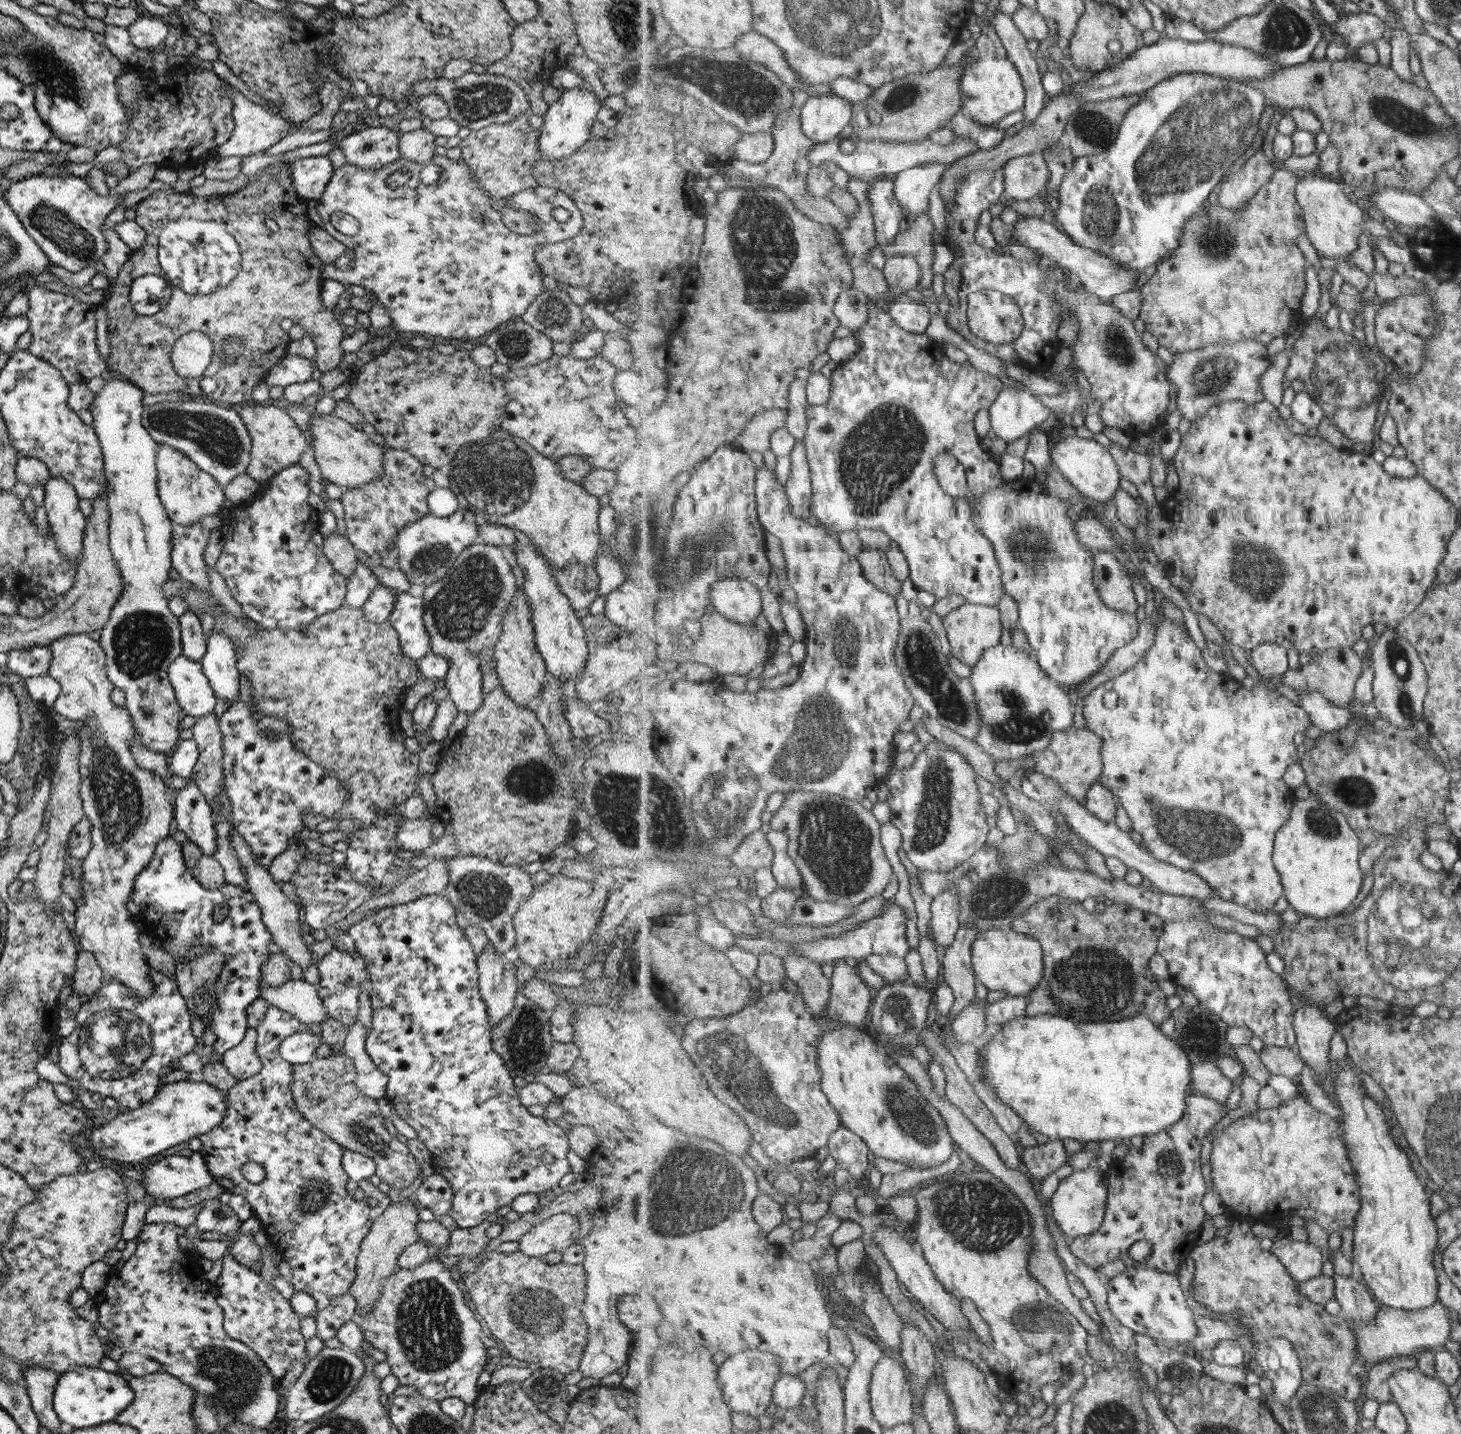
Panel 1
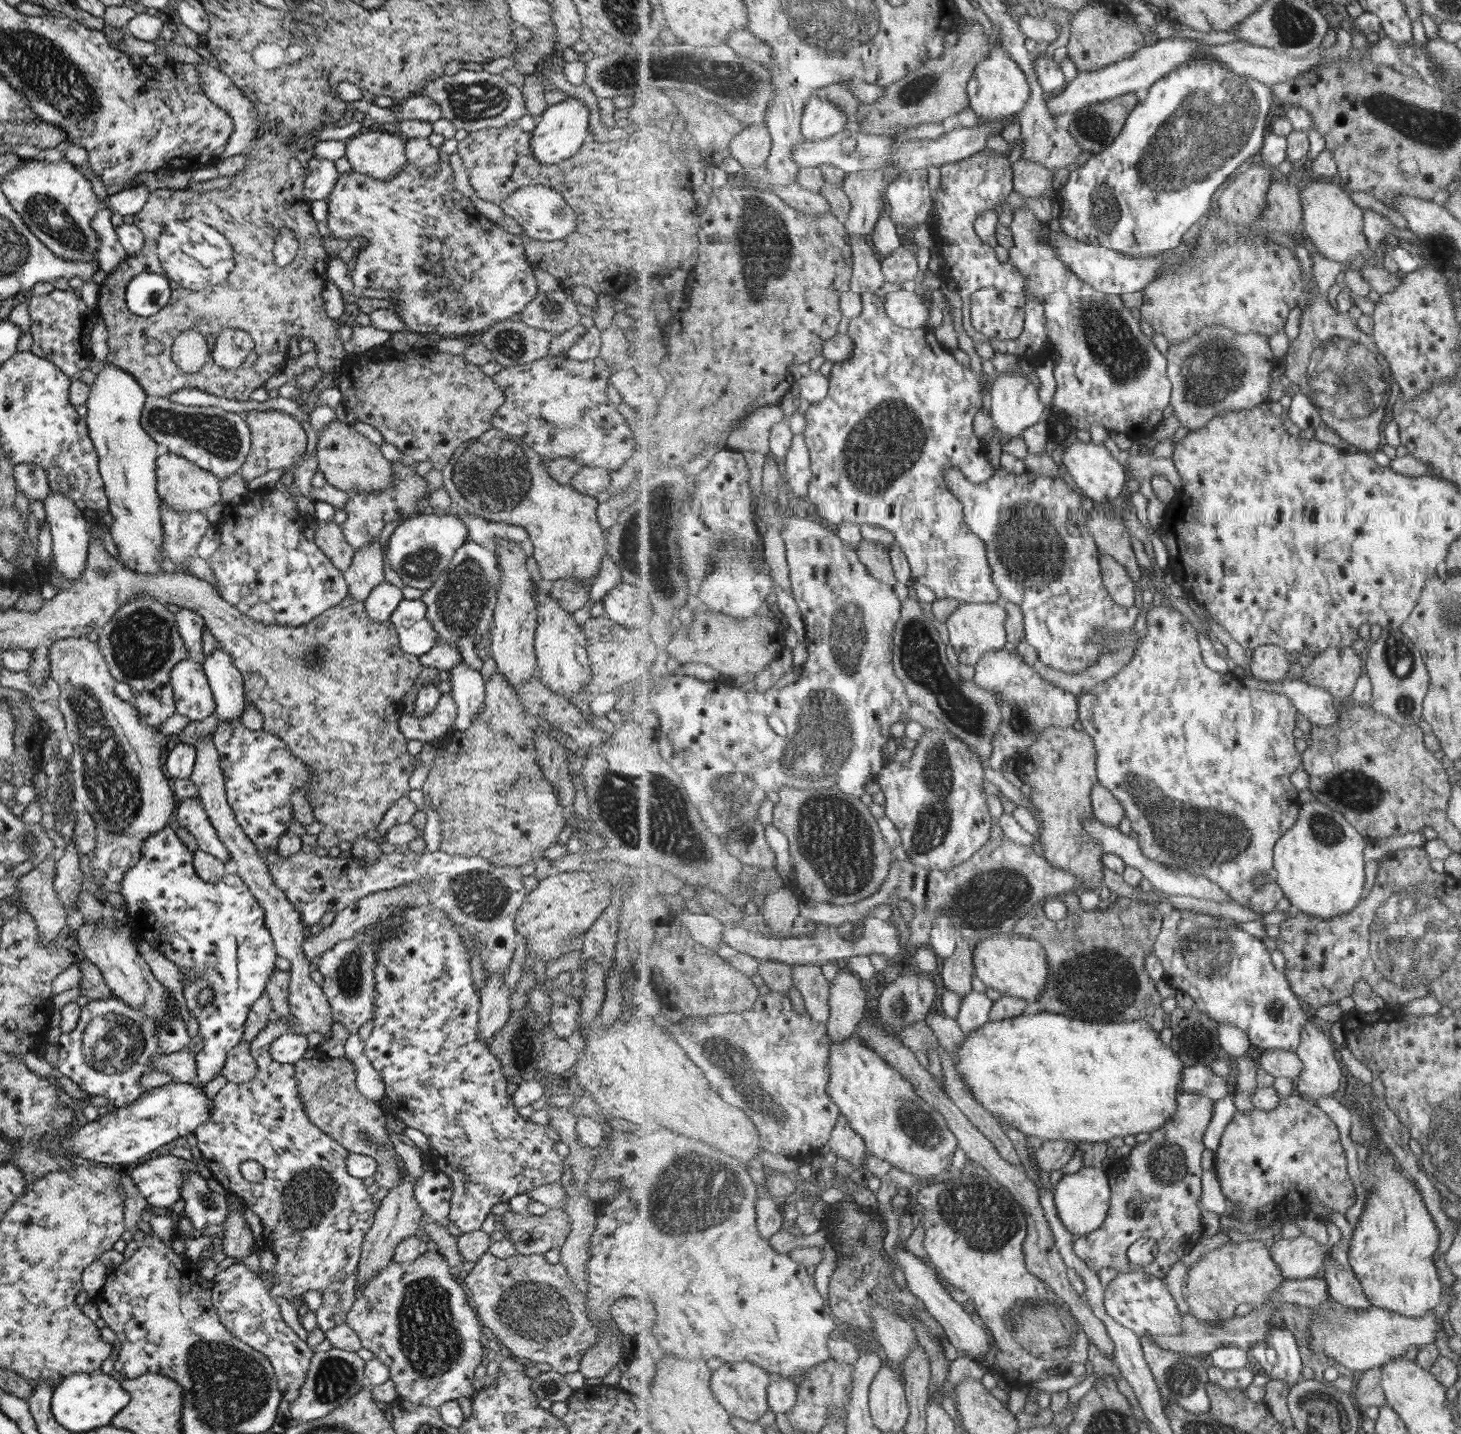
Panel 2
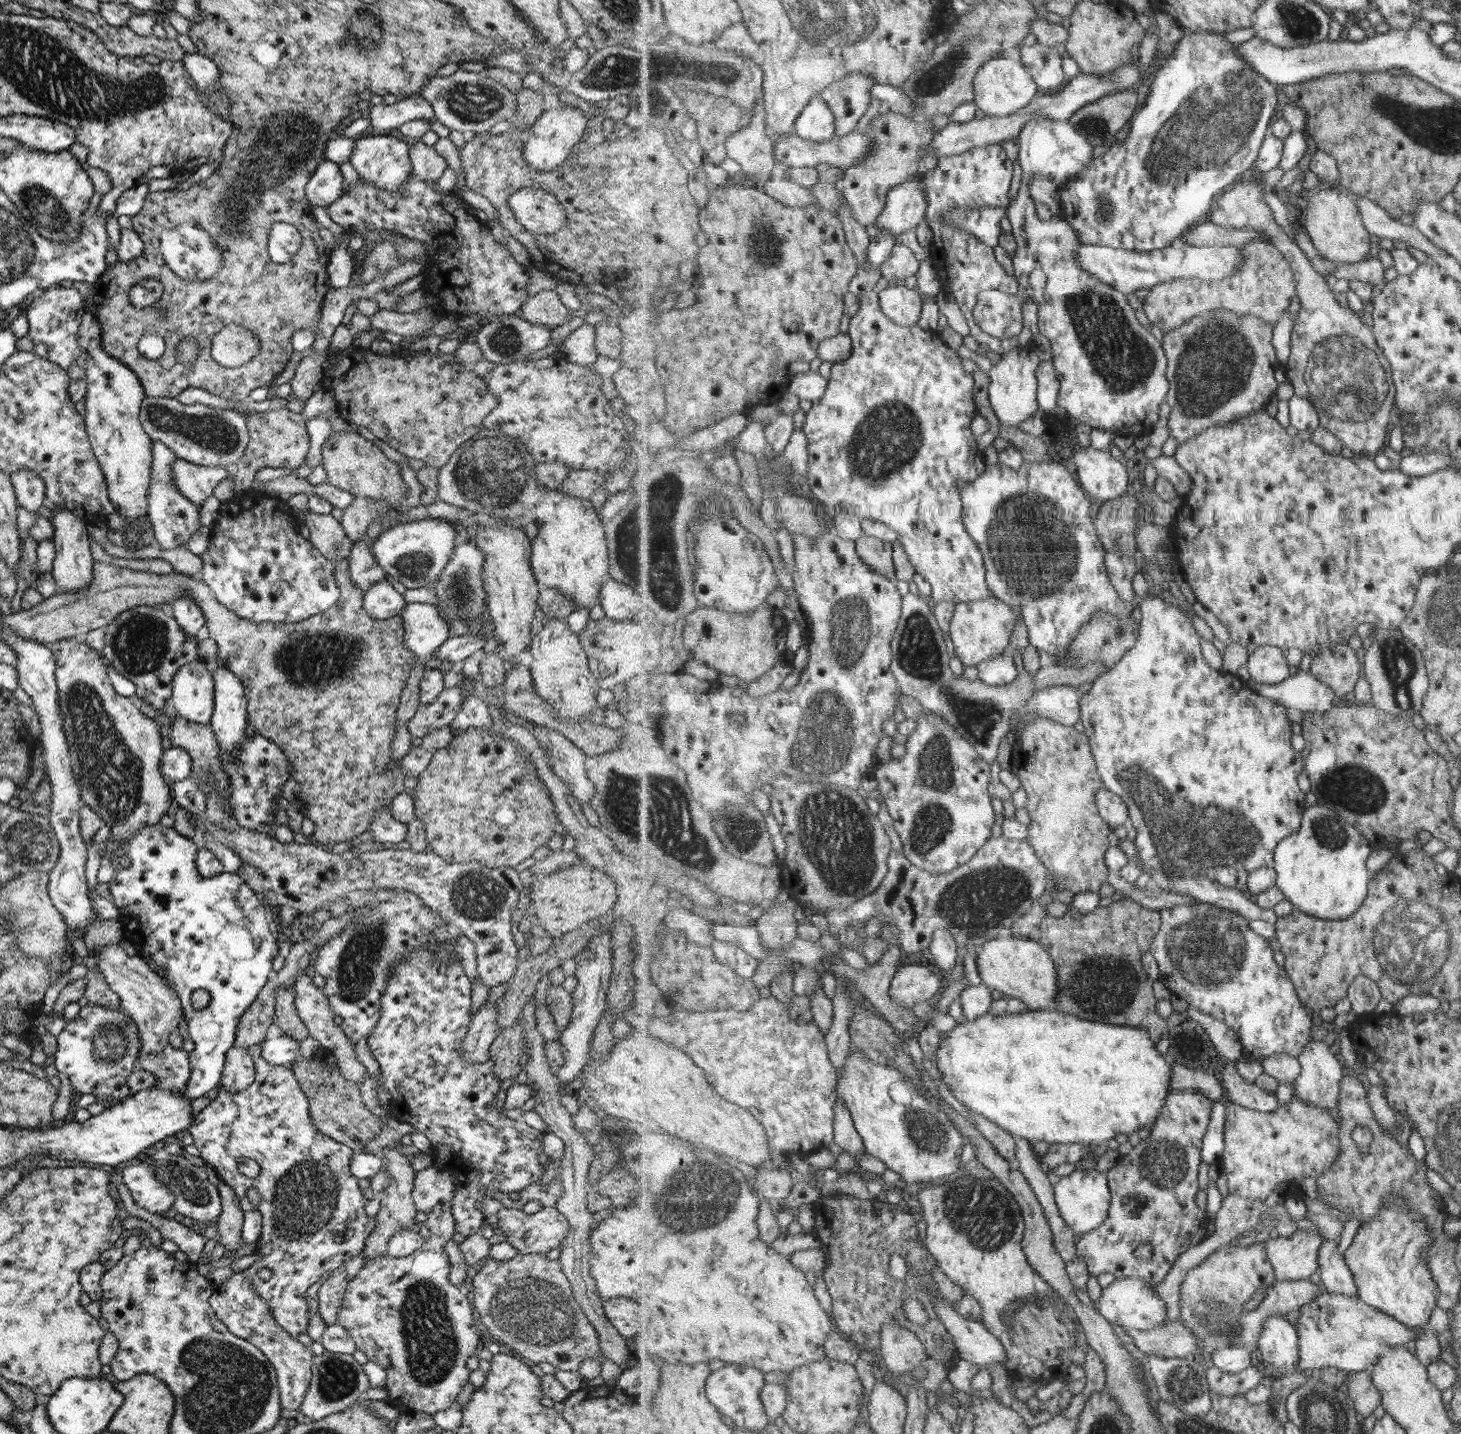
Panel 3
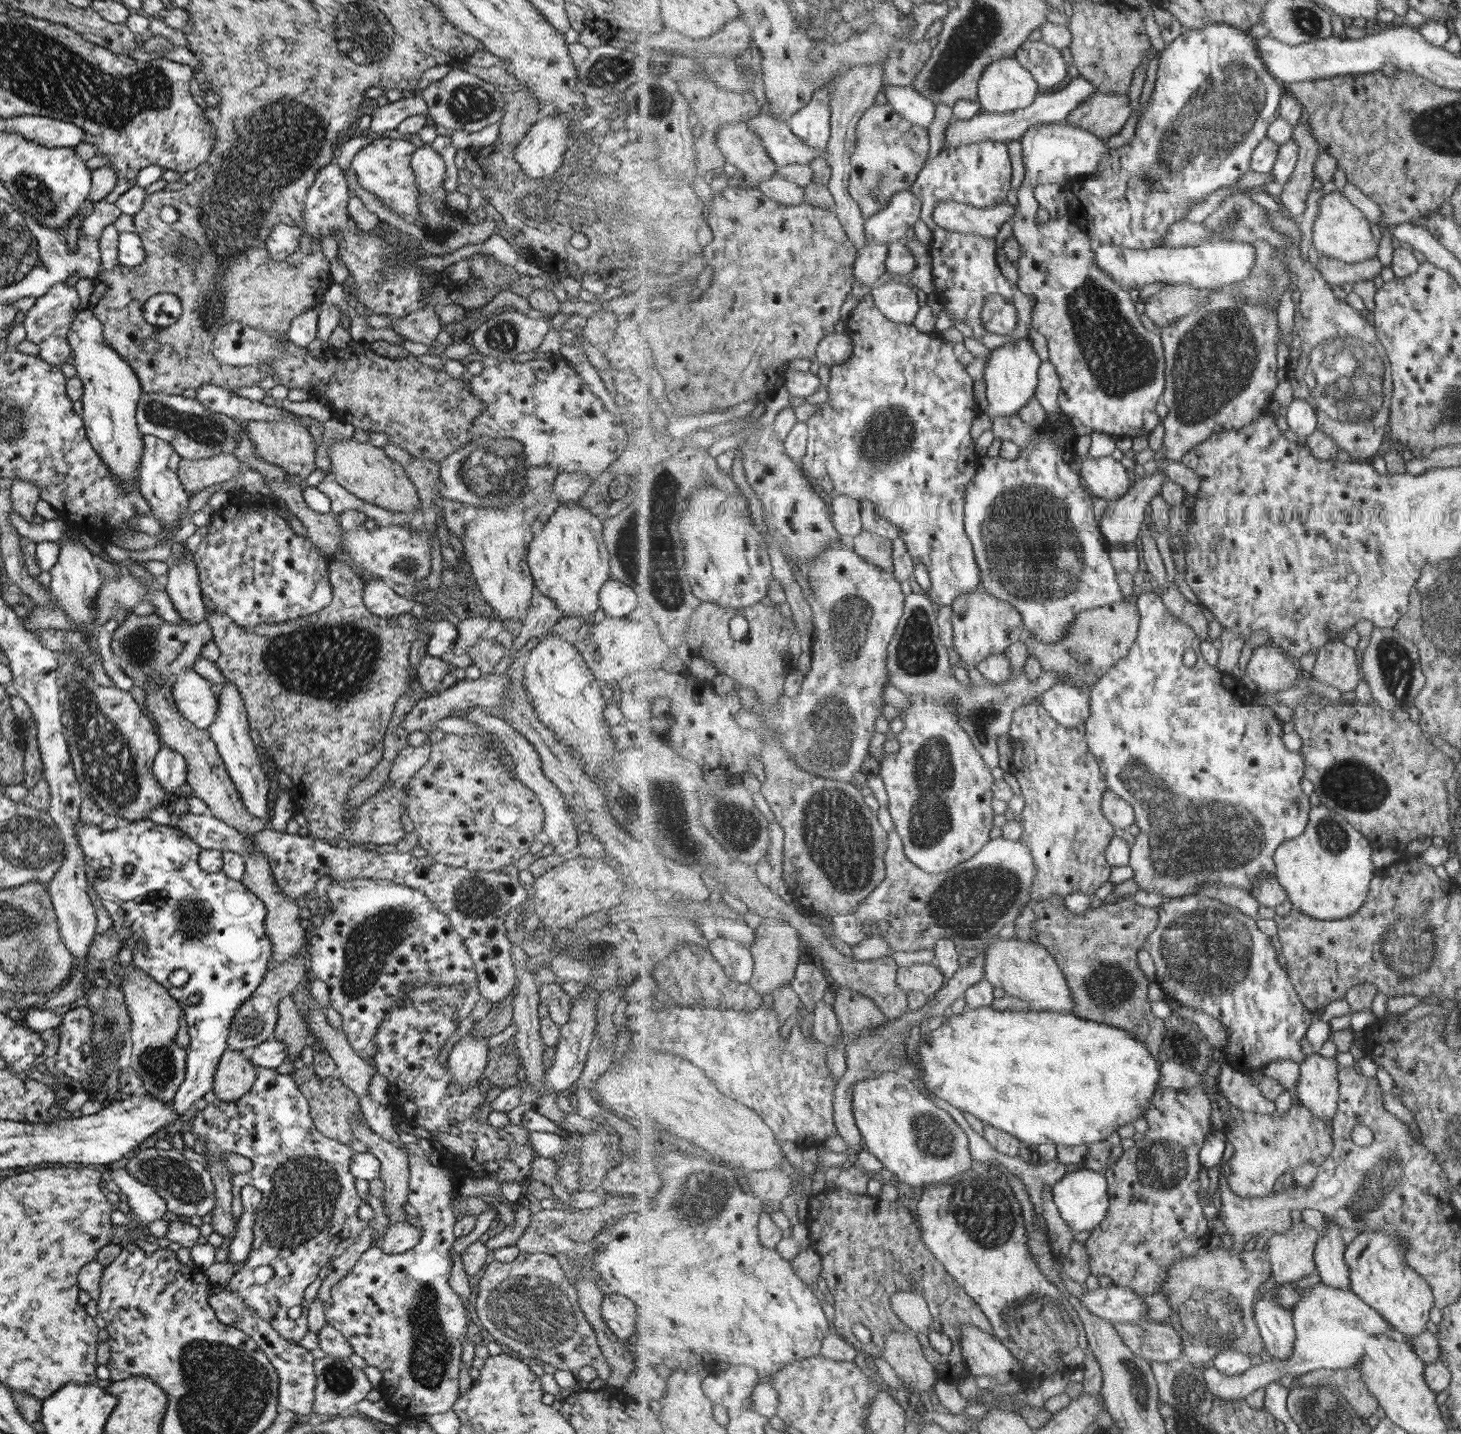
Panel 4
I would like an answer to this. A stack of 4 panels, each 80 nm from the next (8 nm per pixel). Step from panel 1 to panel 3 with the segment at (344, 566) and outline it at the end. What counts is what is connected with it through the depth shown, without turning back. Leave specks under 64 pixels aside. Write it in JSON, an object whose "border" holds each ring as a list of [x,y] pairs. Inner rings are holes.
{"border":[[[311,512],[296,514],[296,519],[309,529],[308,541],[329,561],[343,561],[350,555],[352,542],[344,535],[342,526],[331,514]]]}

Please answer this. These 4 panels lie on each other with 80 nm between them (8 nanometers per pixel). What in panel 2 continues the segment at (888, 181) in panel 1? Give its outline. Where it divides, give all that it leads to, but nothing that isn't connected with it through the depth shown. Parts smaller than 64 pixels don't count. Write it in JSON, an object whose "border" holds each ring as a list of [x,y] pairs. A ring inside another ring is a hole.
{"border":[[[886,192],[882,196],[882,201],[884,202],[884,209],[880,214],[879,222],[877,222],[876,231],[872,235],[872,241],[877,254],[881,255],[883,261],[903,244],[902,231],[893,222],[891,201]]]}

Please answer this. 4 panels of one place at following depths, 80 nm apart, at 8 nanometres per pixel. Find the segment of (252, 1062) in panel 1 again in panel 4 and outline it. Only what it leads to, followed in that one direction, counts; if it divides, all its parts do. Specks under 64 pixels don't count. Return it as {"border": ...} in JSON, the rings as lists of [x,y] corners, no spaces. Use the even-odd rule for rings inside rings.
{"border":[[[226,1050],[219,1057],[210,1090],[216,1100],[236,1101],[251,1089],[255,1076],[256,1070],[244,1052]]]}

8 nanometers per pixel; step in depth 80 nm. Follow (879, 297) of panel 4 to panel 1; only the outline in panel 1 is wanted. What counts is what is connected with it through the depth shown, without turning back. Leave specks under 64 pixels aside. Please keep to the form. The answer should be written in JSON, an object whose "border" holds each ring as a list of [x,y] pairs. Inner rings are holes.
{"border":[[[906,293],[892,295],[893,303],[889,304],[889,313],[899,326],[905,330],[923,334],[931,324],[931,312],[919,299],[911,299]]]}

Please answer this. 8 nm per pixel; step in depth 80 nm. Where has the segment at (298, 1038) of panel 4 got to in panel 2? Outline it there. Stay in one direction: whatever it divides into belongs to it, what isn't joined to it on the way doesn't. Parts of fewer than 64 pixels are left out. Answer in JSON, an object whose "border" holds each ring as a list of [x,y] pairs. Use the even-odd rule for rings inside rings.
{"border":[[[275,967],[268,976],[268,981],[265,985],[264,992],[268,995],[272,1010],[278,1016],[278,1019],[287,1021],[292,1026],[292,1031],[294,1027],[298,1025],[298,1023],[290,1014],[288,1004],[286,1003],[286,992],[289,981],[290,971],[279,970]]]}

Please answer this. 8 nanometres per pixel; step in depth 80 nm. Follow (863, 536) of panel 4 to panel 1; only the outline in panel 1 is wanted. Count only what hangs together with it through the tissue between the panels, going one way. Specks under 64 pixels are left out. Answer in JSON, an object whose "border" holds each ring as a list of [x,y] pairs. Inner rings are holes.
{"border":[[[864,549],[858,554],[863,566],[865,577],[881,591],[893,595],[895,599],[901,595],[899,583],[894,578],[892,567],[888,560],[888,553],[883,550]]]}

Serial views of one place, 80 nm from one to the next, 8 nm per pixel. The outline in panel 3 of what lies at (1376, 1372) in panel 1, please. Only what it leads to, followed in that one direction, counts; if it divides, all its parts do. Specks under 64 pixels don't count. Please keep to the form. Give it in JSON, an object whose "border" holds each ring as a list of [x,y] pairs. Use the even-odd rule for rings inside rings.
{"border":[[[1349,1372],[1344,1388],[1353,1399],[1361,1417],[1371,1416],[1375,1408],[1382,1406],[1382,1394],[1376,1386],[1373,1386],[1371,1372]]]}

